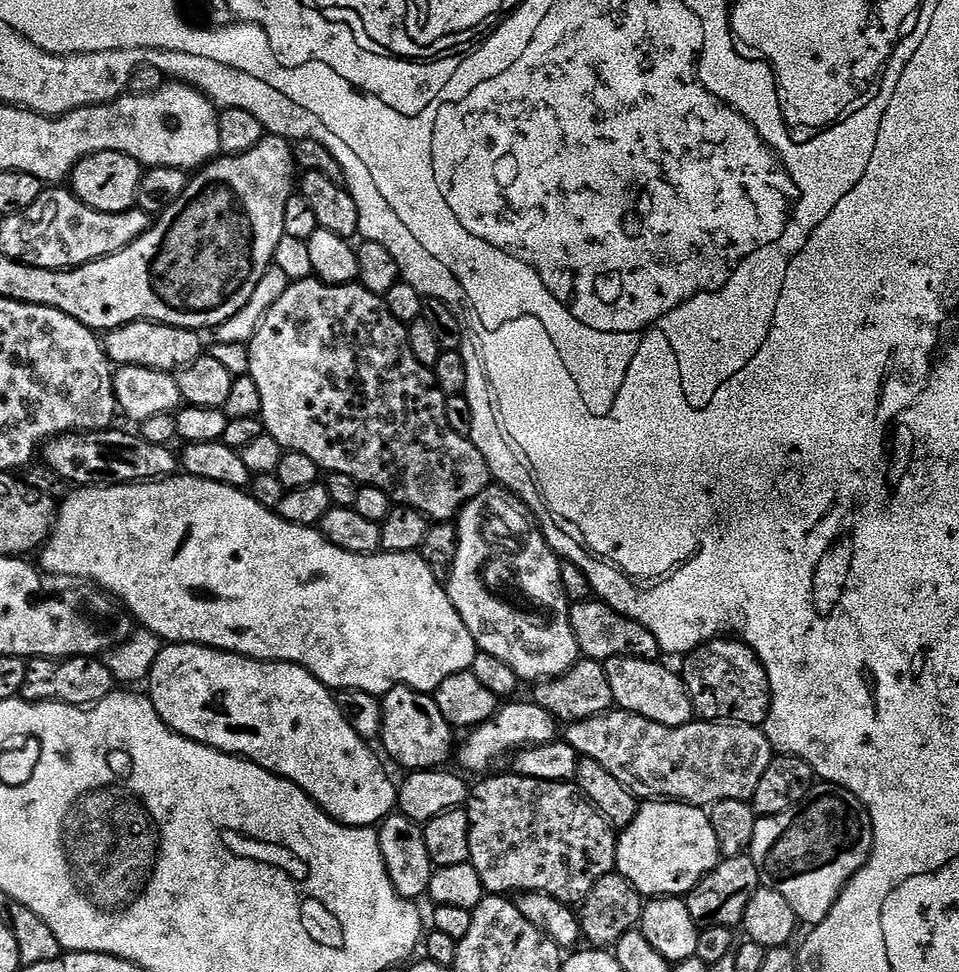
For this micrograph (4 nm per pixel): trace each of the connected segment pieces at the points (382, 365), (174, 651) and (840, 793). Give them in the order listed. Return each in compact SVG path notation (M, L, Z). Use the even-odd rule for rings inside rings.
M309 278L306 280L297 280L289 283L288 289L282 298L279 298L278 302L274 303L274 306L269 309L265 314L264 320L260 324L260 328L257 329L254 334L251 343L247 345L249 354L249 372L248 375L254 378L254 383L258 386L258 394L262 394L262 406L260 407L260 416L264 422L264 431L267 435L274 437L283 448L290 452L297 452L298 454L306 454L306 458L314 458L314 462L325 473L337 472L338 474L350 474L350 478L354 478L362 486L369 488L377 488L386 493L397 505L405 504L410 506L414 510L418 510L424 516L427 516L429 521L432 522L452 522L456 517L460 515L461 508L464 507L464 503L470 498L474 498L478 494L482 494L484 488L489 487L490 473L486 466L486 458L483 451L480 451L474 446L474 442L471 438L458 434L450 426L450 422L446 419L446 397L443 390L436 384L436 373L431 368L422 366L422 362L418 362L418 358L414 358L414 350L410 350L410 338L408 337L408 330L406 325L402 322L398 322L398 318L394 318L394 314L390 314L390 310L386 310L386 302L383 296L374 294L370 290L366 290L359 282L355 284L323 284L320 280L315 278Z
M173 644L160 651L154 666L150 670L146 681L146 694L152 700L152 705L158 710L160 717L166 721L169 728L173 728L180 736L191 740L197 740L199 744L205 744L216 748L220 752L231 752L234 756L242 756L253 760L267 772L273 772L276 776L286 778L299 786L306 795L316 803L323 812L332 820L338 821L351 828L371 828L379 825L397 807L398 792L395 787L388 788L388 776L380 772L376 764L372 764L371 747L366 746L365 741L359 739L355 732L351 731L346 718L340 714L339 708L334 706L334 696L324 685L317 682L313 676L309 676L304 668L285 666L280 660L250 660L238 658L235 652L222 652L219 650L206 650L203 644Z
M817 783L790 810L782 810L782 814L762 816L754 826L754 838L750 855L754 866L758 866L761 885L776 888L786 902L790 902L797 921L801 925L815 926L821 924L830 914L834 902L842 894L842 890L864 868L872 853L872 819L868 807L850 790L840 788L836 784Z

